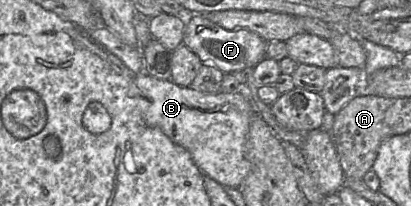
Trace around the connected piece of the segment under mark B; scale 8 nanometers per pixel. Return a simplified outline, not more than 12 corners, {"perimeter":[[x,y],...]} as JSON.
{"perimeter":[[145,72],[146,124],[205,176],[240,188],[253,108]]}

